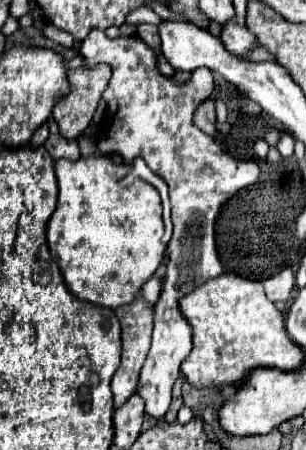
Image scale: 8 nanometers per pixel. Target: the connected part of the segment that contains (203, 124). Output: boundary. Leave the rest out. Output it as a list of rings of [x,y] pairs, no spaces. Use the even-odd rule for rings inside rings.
[[[207,98],[207,102],[201,102],[195,108],[195,118],[193,118],[195,126],[199,130],[203,130],[205,134],[213,136],[215,134],[215,102],[211,98]]]

